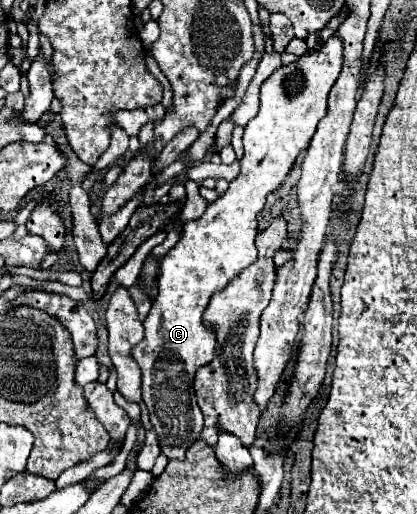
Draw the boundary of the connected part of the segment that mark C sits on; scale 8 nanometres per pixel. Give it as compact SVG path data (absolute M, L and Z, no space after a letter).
M330 37L322 49L302 55L292 65L278 67L264 83L260 91L260 111L244 127L244 157L240 159L240 175L230 181L230 187L214 203L210 203L200 219L186 221L180 241L164 255L160 265L166 265L166 271L158 275L158 295L152 299L152 309L144 319L146 335L132 349L132 357L142 369L142 397L150 411L150 423L158 435L160 449L168 459L184 461L186 449L202 433L202 411L194 395L194 375L204 365L210 363L216 355L216 331L204 325L204 311L210 297L216 291L222 291L240 271L250 267L256 257L256 233L258 233L258 213L266 205L266 197L280 187L280 183L290 173L296 157L308 147L318 121L326 115L326 99L336 83L342 69L342 45L340 39Z

